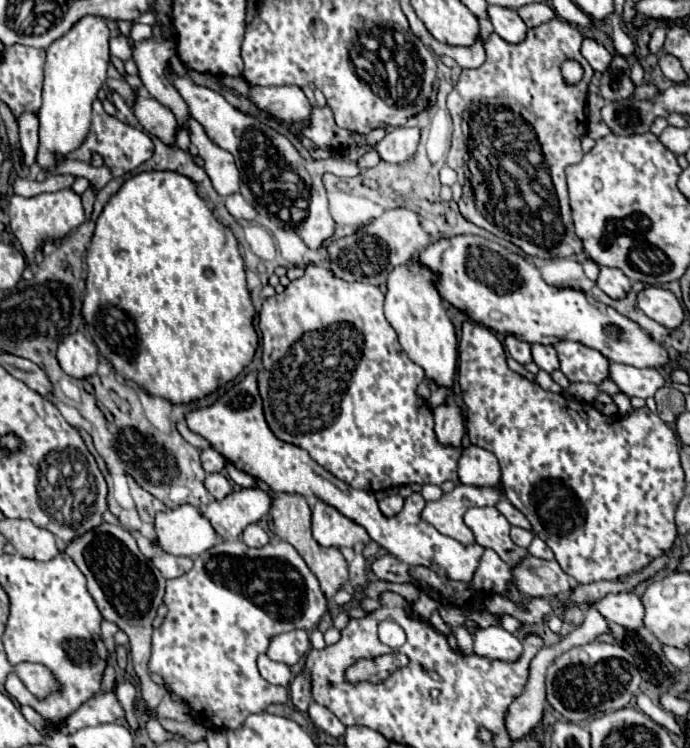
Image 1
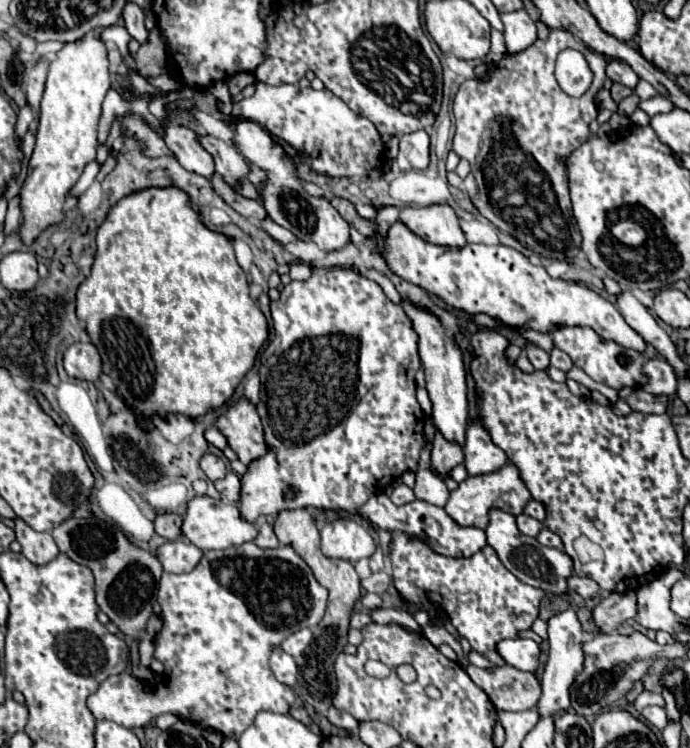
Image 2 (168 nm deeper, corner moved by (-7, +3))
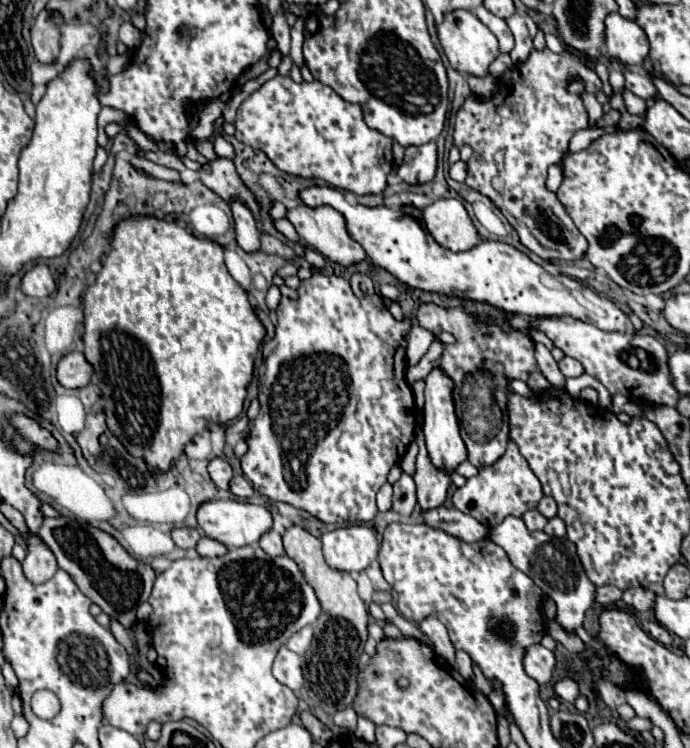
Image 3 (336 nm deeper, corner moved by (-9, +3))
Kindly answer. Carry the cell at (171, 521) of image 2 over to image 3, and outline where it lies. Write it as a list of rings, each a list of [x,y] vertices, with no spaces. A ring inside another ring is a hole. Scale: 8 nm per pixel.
[[[176,527],[170,531],[172,541],[180,547],[180,549],[194,549],[196,541],[200,539],[200,531],[198,529],[188,529],[188,527]]]

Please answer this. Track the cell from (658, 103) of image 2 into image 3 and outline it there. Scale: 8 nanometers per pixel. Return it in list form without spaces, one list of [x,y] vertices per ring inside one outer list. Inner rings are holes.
[[[624,89],[624,101],[626,101],[626,111],[632,115],[644,115],[646,113],[646,101],[628,93],[628,89]]]

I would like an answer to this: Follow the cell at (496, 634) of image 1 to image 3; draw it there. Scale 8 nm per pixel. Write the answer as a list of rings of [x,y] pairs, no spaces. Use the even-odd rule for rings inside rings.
[[[540,643],[538,645],[530,645],[526,647],[524,653],[524,671],[536,681],[536,683],[548,683],[554,671],[556,659],[554,653],[544,649]]]

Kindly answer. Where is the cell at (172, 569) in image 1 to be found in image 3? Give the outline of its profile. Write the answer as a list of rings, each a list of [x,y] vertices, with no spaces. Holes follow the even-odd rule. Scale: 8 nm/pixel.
[[[202,537],[196,545],[196,553],[202,557],[216,557],[216,555],[224,555],[228,549],[224,545],[220,545],[218,541],[212,541],[208,537]]]

